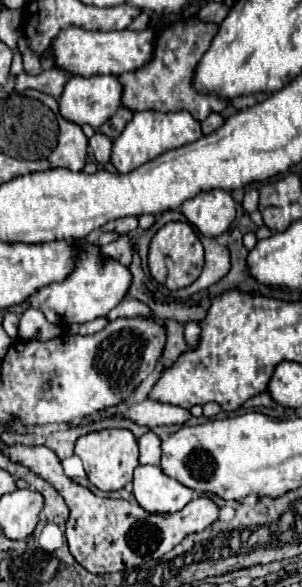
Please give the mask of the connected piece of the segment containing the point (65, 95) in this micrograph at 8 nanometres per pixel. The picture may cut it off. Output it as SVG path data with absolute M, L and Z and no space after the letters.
M72 76L66 82L64 92L60 96L60 114L78 126L90 124L92 128L98 128L120 108L120 94L122 88L116 76L92 76L92 78Z

